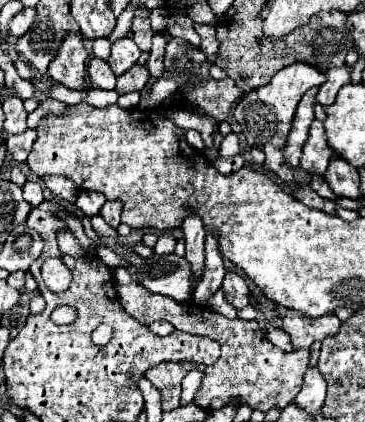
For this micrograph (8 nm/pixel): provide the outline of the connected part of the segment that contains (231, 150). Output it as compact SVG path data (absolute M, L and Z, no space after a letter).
M231 132L223 139L223 142L219 148L219 156L231 157L239 154L240 151L239 138L234 132Z

